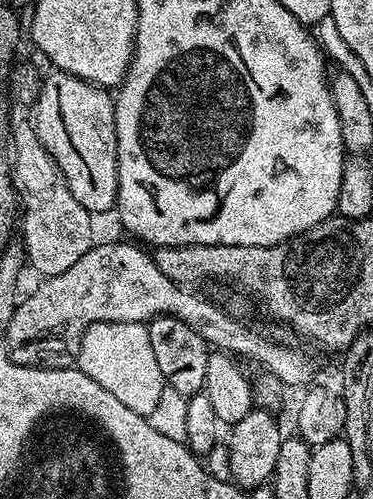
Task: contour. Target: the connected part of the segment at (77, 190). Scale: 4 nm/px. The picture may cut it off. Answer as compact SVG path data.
M54 71L40 82L37 90L35 106L35 137L40 148L45 149L51 159L63 171L63 179L67 179L67 187L71 187L71 195L75 195L78 203L89 213L100 215L114 208L117 204L117 132L115 131L115 101L108 88L93 85L90 81L79 79L70 73Z

